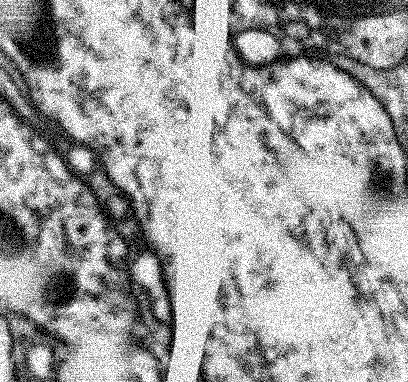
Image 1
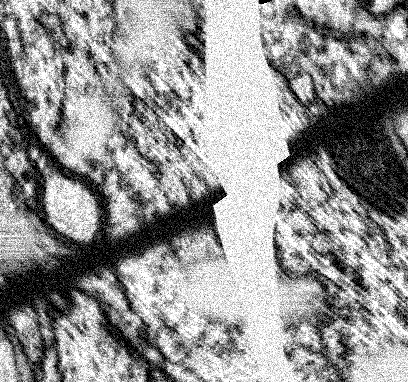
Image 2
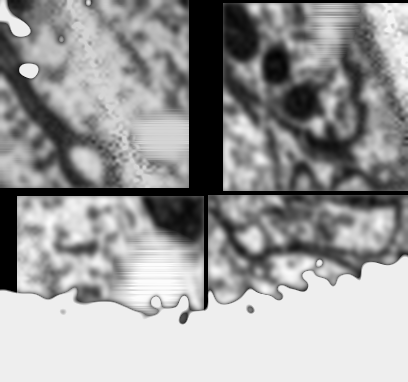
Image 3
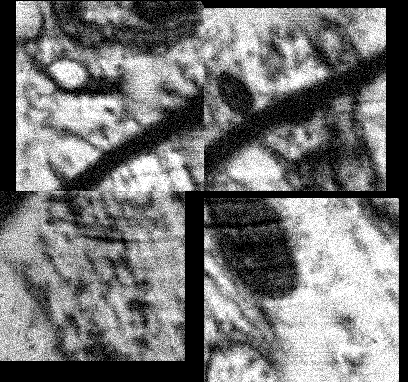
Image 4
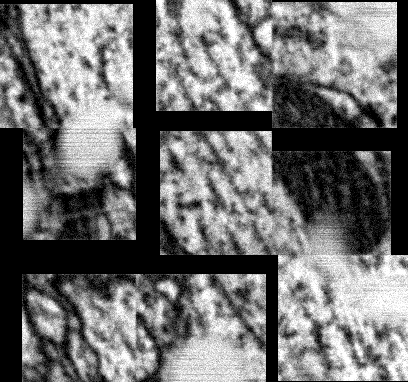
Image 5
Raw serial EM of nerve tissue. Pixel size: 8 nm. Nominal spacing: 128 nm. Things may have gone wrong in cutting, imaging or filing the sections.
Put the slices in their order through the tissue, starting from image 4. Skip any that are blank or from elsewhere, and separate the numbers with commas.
4, 1, 3, 2, 5

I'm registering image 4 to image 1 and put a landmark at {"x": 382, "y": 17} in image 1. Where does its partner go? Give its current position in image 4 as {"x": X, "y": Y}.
{"x": 194, "y": 40}

